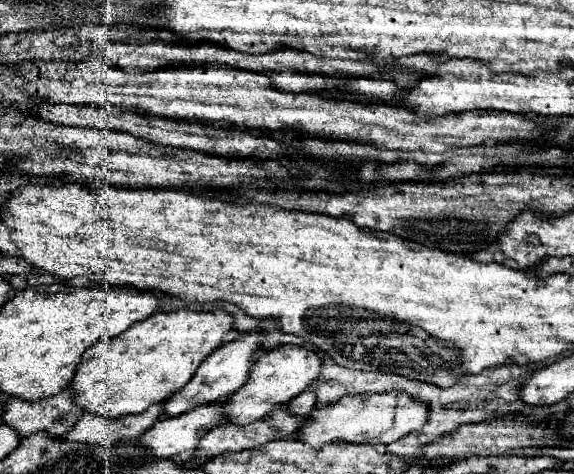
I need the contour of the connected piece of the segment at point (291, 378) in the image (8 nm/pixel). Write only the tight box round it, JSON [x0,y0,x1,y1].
[226,345,322,423]

